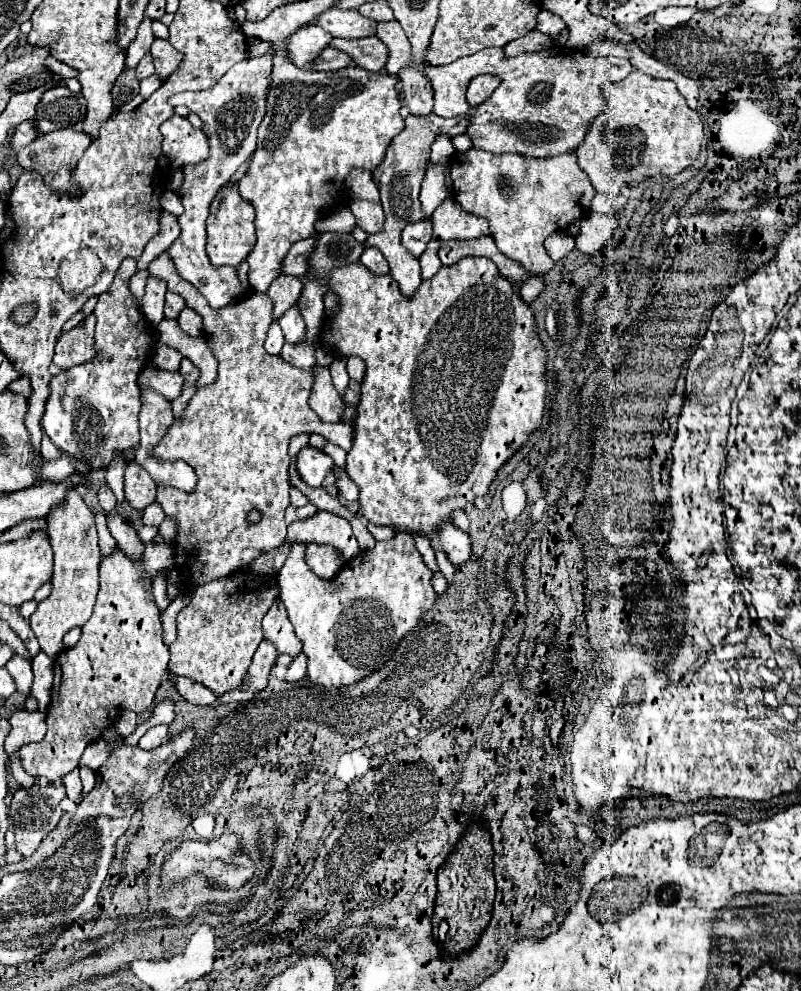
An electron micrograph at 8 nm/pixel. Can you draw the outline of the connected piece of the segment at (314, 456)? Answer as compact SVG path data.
M306 446L306 448L302 448L302 452L298 452L298 460L296 460L298 476L302 478L302 482L306 482L312 488L322 484L324 476L330 474L332 466L334 466L332 458L328 454L324 454L322 450Z

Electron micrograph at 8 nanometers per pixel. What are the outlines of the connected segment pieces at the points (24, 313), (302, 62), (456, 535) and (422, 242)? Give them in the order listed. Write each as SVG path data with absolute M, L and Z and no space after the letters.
M22 304L20 308L14 310L12 316L14 316L14 322L18 322L18 324L26 324L26 322L30 322L32 316L34 316L34 304Z
M306 24L306 26L298 28L294 32L294 36L290 36L288 54L292 56L292 62L298 68L308 68L310 60L314 60L318 56L318 52L328 46L330 40L332 40L332 36L326 30L318 28L316 24Z
M442 524L438 532L434 532L434 540L438 540L440 548L446 552L452 564L462 564L470 558L470 538L466 532L458 530L454 524Z
M420 220L420 222L408 224L402 230L402 246L410 254L414 254L414 258L418 258L424 252L430 236L432 236L432 230L430 230L430 222L428 220Z

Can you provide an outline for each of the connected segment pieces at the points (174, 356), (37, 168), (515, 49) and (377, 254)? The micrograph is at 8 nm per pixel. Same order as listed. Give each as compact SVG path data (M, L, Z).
M156 346L156 352L152 356L152 362L160 370L178 370L180 360L182 360L182 354L170 346Z
M74 128L56 130L56 132L40 134L34 142L30 142L26 148L22 148L16 158L24 170L38 172L50 190L68 192L72 178L74 178L74 168L76 168L78 160L82 158L82 154L86 152L86 148L90 146L90 142L92 142L90 136L86 136L84 132L76 132Z
M534 29L525 36L511 41L503 49L506 56L517 56L522 52L548 50L553 43L548 35Z
M366 248L362 258L360 258L362 264L366 264L366 268L374 274L388 274L388 264L386 264L386 258L382 256L380 250L376 248Z

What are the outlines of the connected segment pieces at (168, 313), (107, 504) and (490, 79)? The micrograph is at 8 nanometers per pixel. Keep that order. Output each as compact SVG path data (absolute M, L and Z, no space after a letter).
M168 291L168 294L166 294L164 316L166 318L178 318L178 314L182 312L182 308L185 306L185 300L180 295Z
M106 484L98 490L98 502L100 502L100 506L102 506L104 512L112 512L116 508L116 498L114 498L112 490Z
M483 74L473 78L468 86L466 98L471 106L485 102L498 87L501 80L496 75Z

